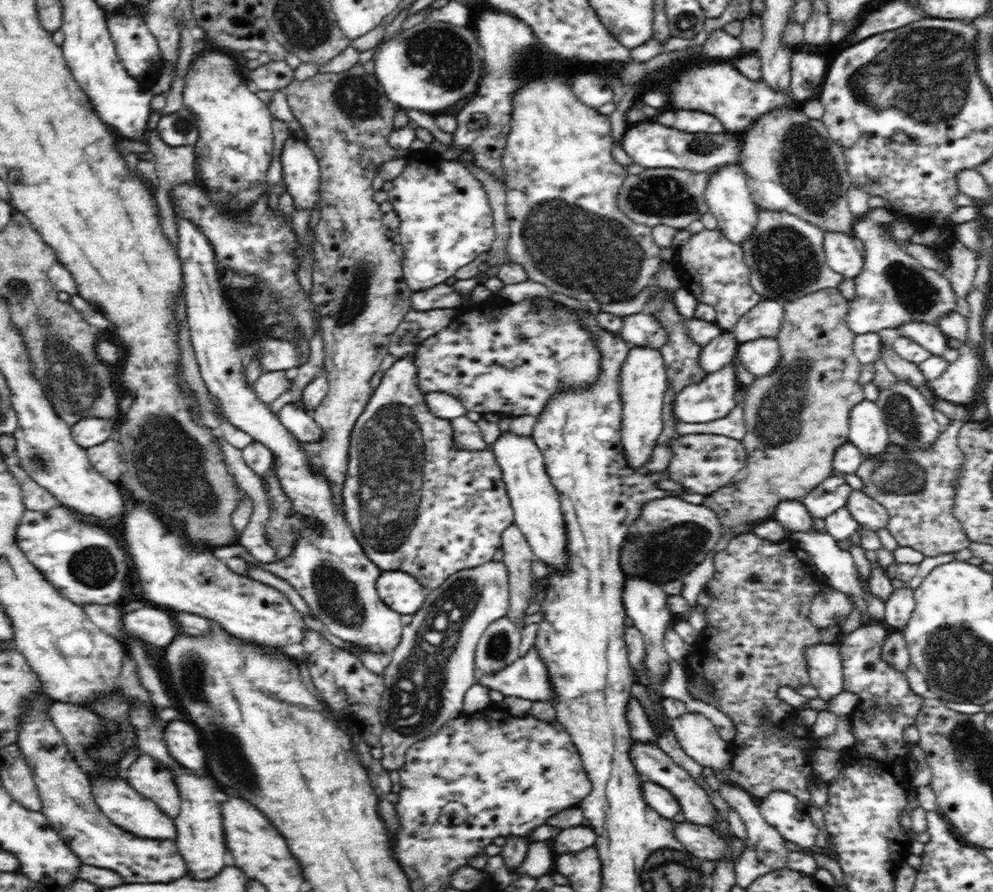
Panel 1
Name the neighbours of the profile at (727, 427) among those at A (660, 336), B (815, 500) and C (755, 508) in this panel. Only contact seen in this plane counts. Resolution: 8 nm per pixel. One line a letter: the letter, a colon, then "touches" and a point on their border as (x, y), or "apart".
A: apart
B: apart
C: touches (743, 414)

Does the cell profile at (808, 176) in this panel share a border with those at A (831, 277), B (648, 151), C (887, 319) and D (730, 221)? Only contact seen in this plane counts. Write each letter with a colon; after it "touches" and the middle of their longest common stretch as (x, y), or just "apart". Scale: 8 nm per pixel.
A: touches (794, 215)
B: touches (741, 148)
C: touches (853, 227)
D: touches (747, 185)

